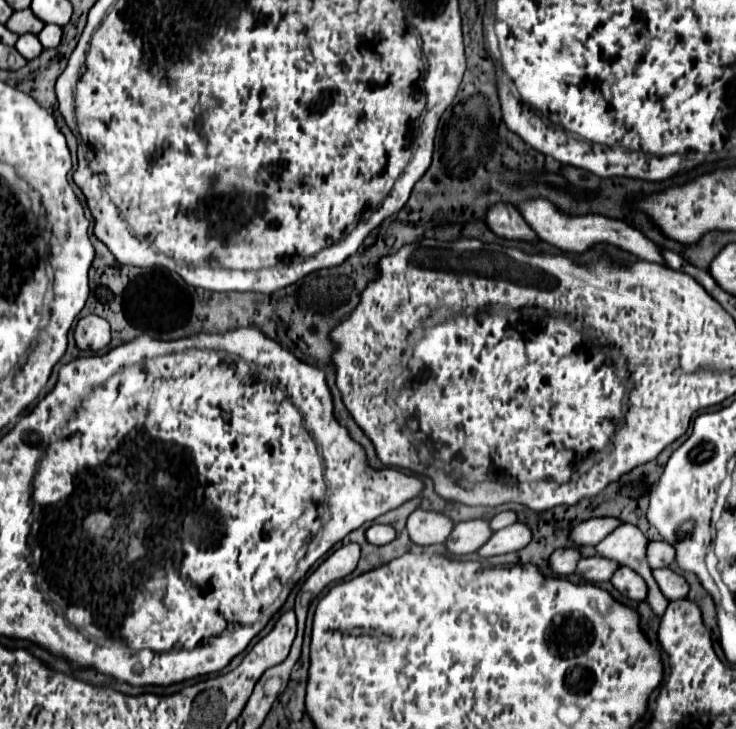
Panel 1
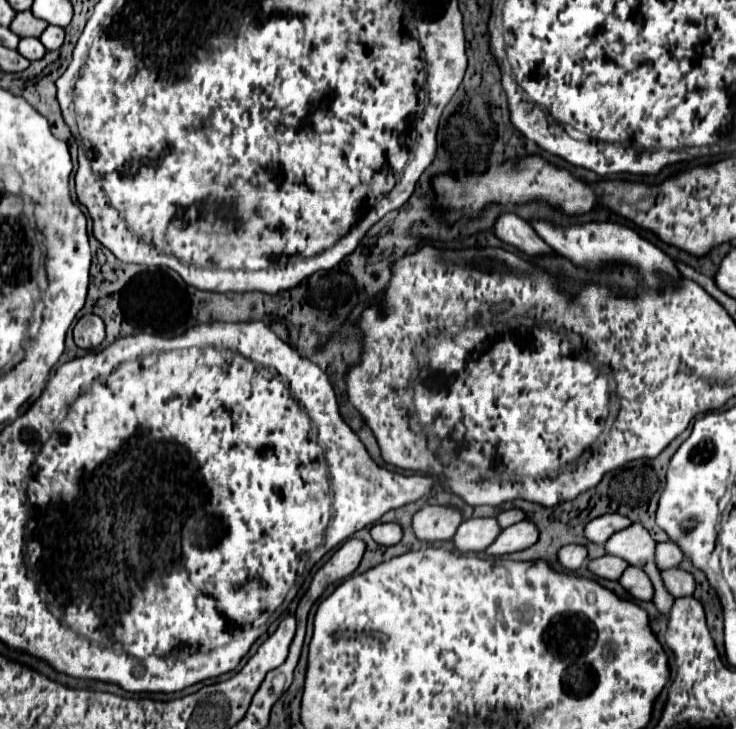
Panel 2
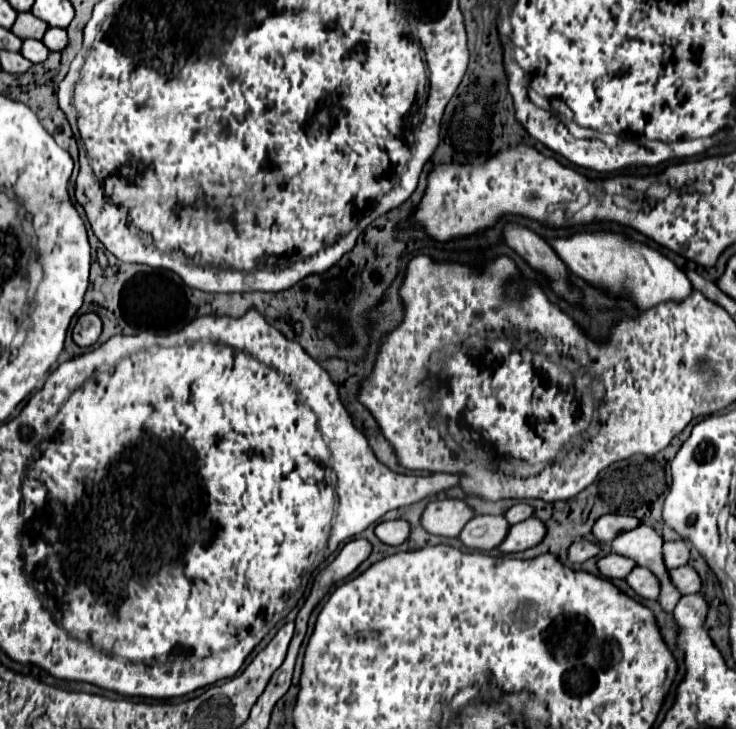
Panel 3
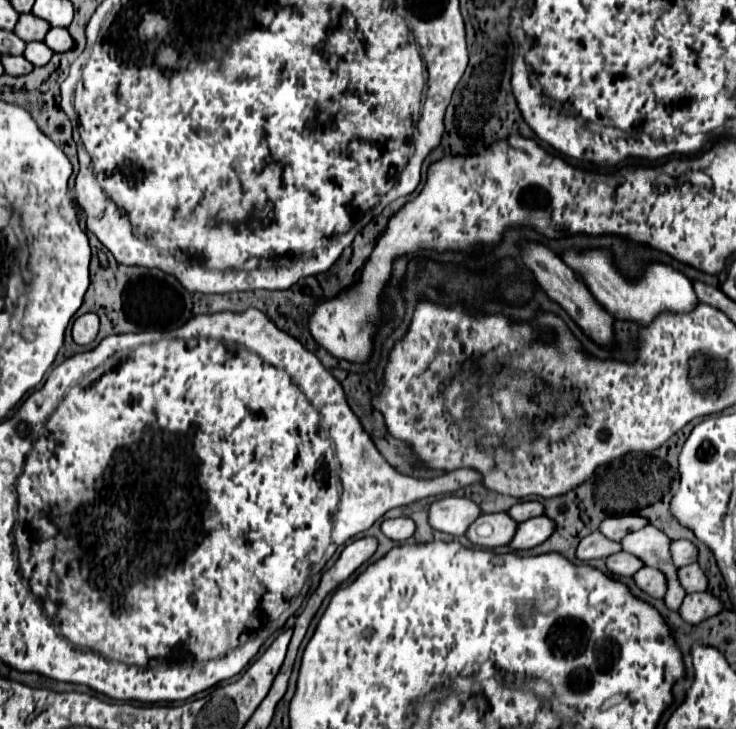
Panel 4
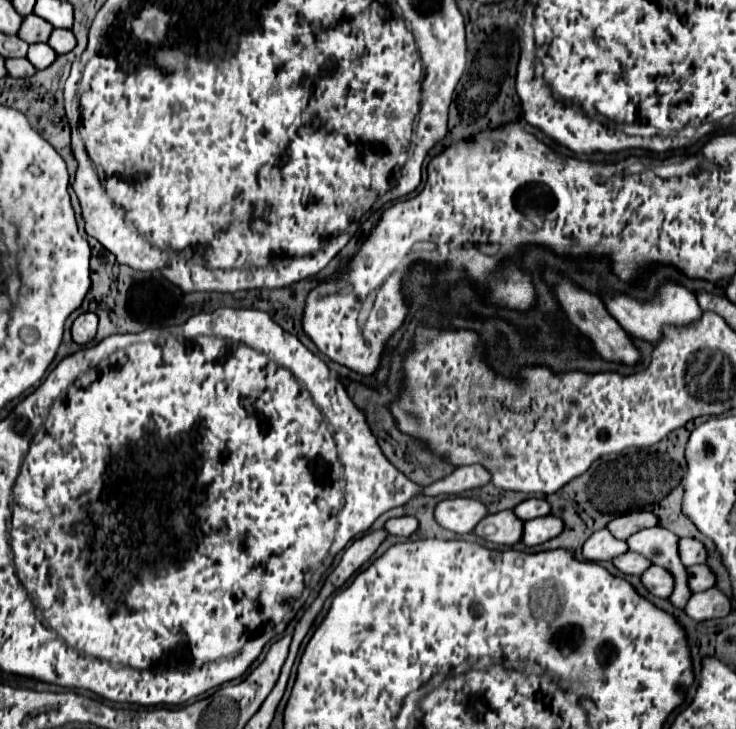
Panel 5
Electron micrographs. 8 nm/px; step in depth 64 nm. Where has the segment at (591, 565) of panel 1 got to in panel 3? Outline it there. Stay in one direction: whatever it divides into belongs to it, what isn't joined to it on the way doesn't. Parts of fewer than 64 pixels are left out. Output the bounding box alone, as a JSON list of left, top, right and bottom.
[598,554,636,580]

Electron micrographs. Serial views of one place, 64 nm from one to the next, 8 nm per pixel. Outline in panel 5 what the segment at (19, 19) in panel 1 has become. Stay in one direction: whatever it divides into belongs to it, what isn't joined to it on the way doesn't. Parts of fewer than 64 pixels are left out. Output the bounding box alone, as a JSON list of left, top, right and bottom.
[18,14,54,44]

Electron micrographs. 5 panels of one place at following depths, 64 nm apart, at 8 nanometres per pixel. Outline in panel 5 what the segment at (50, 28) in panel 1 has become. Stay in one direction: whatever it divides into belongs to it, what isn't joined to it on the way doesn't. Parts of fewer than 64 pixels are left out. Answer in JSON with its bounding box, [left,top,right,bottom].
[48,30,76,54]

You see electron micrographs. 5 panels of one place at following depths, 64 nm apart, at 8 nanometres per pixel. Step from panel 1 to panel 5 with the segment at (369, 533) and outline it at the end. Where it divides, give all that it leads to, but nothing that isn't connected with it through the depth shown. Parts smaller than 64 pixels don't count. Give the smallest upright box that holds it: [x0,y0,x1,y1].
[384,516,418,538]

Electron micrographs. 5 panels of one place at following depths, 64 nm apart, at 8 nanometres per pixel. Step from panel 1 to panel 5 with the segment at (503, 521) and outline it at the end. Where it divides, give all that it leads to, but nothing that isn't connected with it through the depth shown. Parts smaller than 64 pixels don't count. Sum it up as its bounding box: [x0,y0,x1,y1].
[512,498,550,520]

